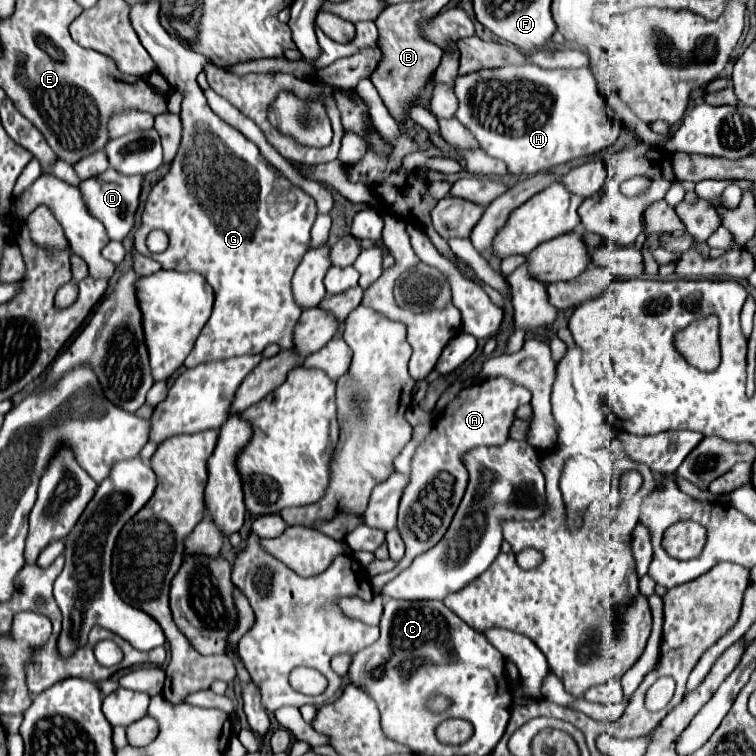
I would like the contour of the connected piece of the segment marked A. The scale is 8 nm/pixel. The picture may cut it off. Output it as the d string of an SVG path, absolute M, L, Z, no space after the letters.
M487 378L479 384L471 384L463 388L447 408L437 416L435 428L429 438L417 448L417 454L411 462L411 484L405 488L399 504L399 524L397 530L407 546L403 560L391 570L381 576L373 578L373 586L381 588L389 580L393 580L399 572L403 572L415 556L433 548L443 534L447 532L455 510L461 504L465 494L469 474L463 464L463 456L471 448L479 446L499 446L509 440L509 428L515 420L515 412L521 404L531 400L531 392L515 384L509 378Z

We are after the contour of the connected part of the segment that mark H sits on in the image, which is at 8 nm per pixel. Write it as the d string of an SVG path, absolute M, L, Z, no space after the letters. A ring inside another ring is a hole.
M527 62L521 66L477 70L465 76L457 76L455 94L459 98L459 108L455 114L459 122L463 122L469 128L479 146L489 156L503 160L511 174L537 174L543 168L551 168L581 156L595 154L603 148L613 146L621 132L621 120L617 116L609 116L607 102L599 94L597 80L589 68L543 70L537 64ZM479 80L487 82L479 86Z

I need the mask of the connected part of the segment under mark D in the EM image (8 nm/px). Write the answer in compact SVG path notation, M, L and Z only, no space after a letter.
M107 168L107 172L83 180L79 184L81 192L83 192L83 200L89 208L89 212L103 222L107 234L111 240L123 242L123 238L131 232L131 228L135 226L135 212L139 208L139 196L141 196L141 186L143 186L143 176L125 176L115 172L115 168Z

